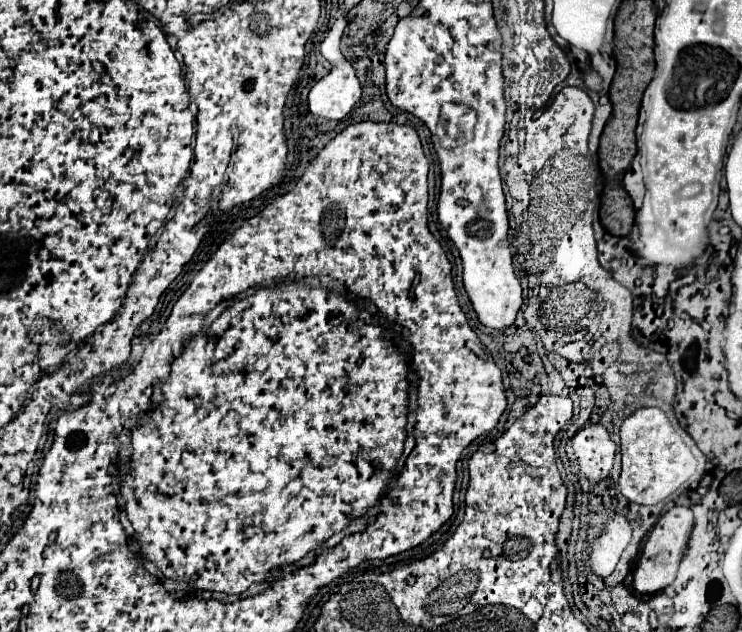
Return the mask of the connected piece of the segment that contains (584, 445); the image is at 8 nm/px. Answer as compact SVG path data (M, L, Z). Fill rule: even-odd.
M592 425L574 435L572 451L580 473L592 483L598 483L612 469L616 445L602 425Z

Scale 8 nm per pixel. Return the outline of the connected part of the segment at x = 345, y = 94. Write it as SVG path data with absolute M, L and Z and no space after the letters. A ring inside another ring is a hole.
M338 17L334 21L332 29L328 31L326 39L322 41L320 53L333 65L333 68L331 71L328 71L328 75L324 75L320 81L316 81L316 85L308 93L310 113L314 113L318 117L324 117L324 119L336 119L336 121L348 117L350 111L354 109L354 105L360 101L360 83L358 83L358 77L356 77L356 71L345 60L342 51L340 51L340 37L344 33L344 27L346 27L346 19L344 17Z

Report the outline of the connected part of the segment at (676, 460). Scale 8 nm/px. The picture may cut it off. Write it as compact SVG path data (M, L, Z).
M644 407L634 411L620 427L620 451L622 451L622 473L620 491L622 495L638 505L656 505L670 497L690 475L696 471L696 457L680 435L670 425L666 413L658 407Z

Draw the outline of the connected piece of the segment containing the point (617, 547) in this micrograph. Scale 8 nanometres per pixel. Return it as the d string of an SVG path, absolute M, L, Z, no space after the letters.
M616 517L590 545L590 563L592 563L592 571L598 577L604 579L614 571L620 559L620 553L630 543L630 533L632 533L630 523L624 517Z

